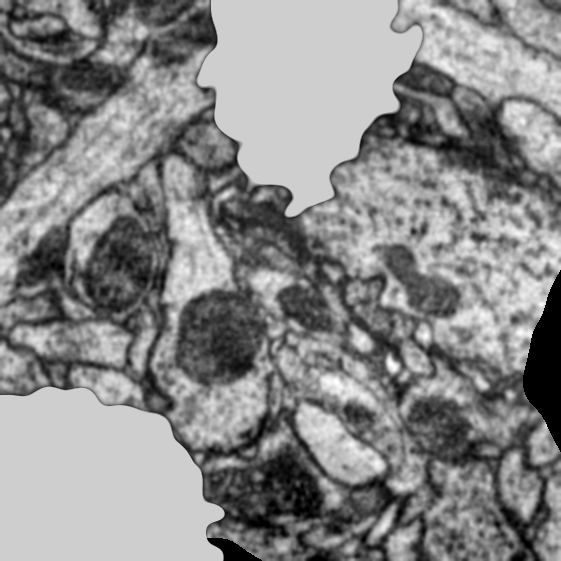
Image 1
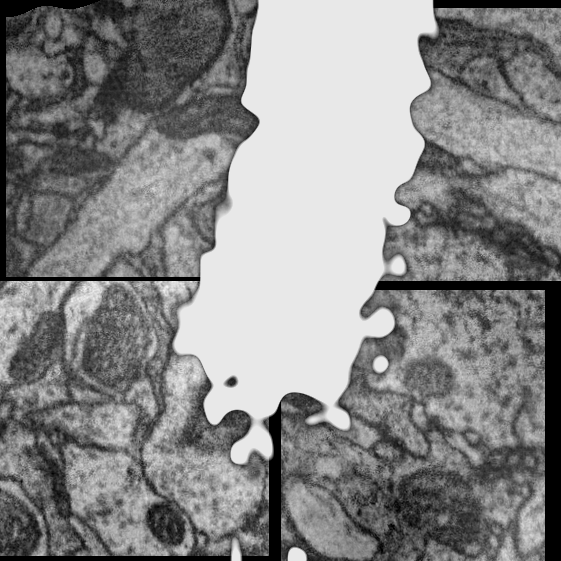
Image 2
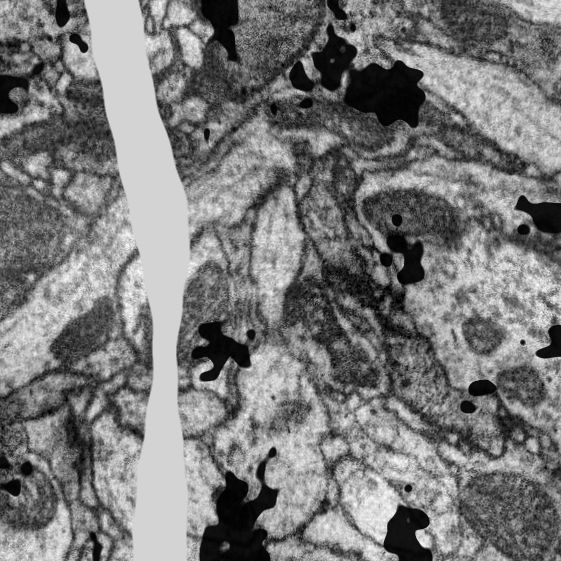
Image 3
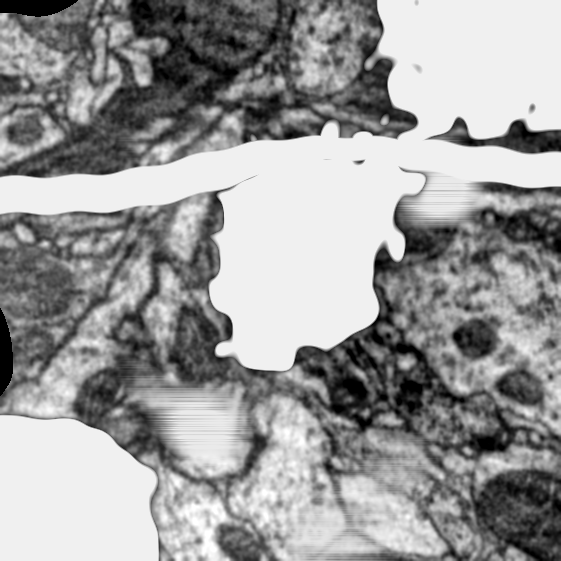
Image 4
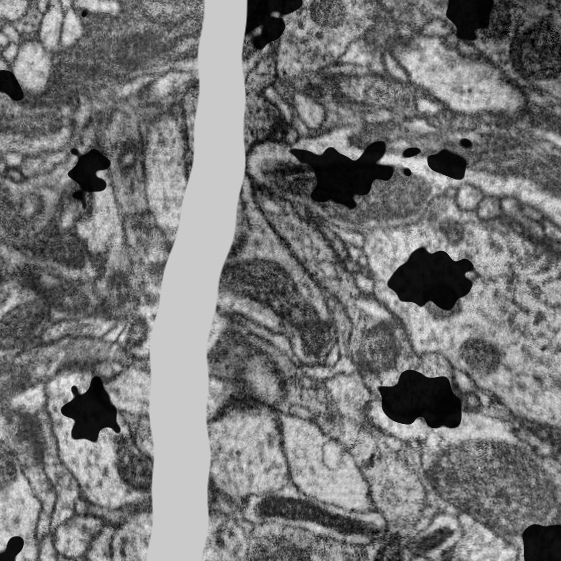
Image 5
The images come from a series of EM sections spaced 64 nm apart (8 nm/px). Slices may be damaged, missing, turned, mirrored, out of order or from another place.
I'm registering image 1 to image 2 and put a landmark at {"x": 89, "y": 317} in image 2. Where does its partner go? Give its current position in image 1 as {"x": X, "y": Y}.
{"x": 93, "y": 236}

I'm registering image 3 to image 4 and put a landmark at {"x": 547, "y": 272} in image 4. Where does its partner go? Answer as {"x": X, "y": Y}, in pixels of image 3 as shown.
{"x": 556, "y": 287}

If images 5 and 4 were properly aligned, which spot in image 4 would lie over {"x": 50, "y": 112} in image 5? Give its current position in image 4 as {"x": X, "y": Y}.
{"x": 99, "y": 156}

